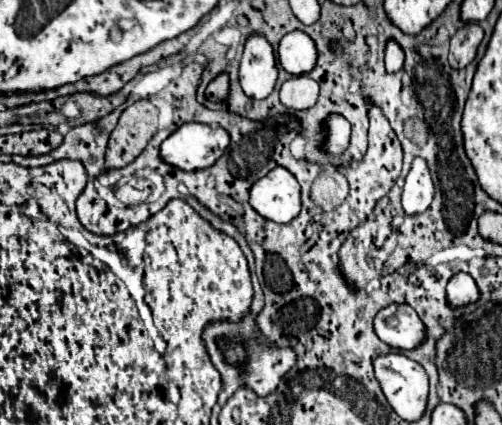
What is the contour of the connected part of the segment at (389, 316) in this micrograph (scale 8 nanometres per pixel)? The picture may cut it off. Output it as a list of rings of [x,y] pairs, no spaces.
[[[406,303],[384,307],[374,319],[374,331],[386,345],[400,351],[414,349],[426,339],[424,323]]]

